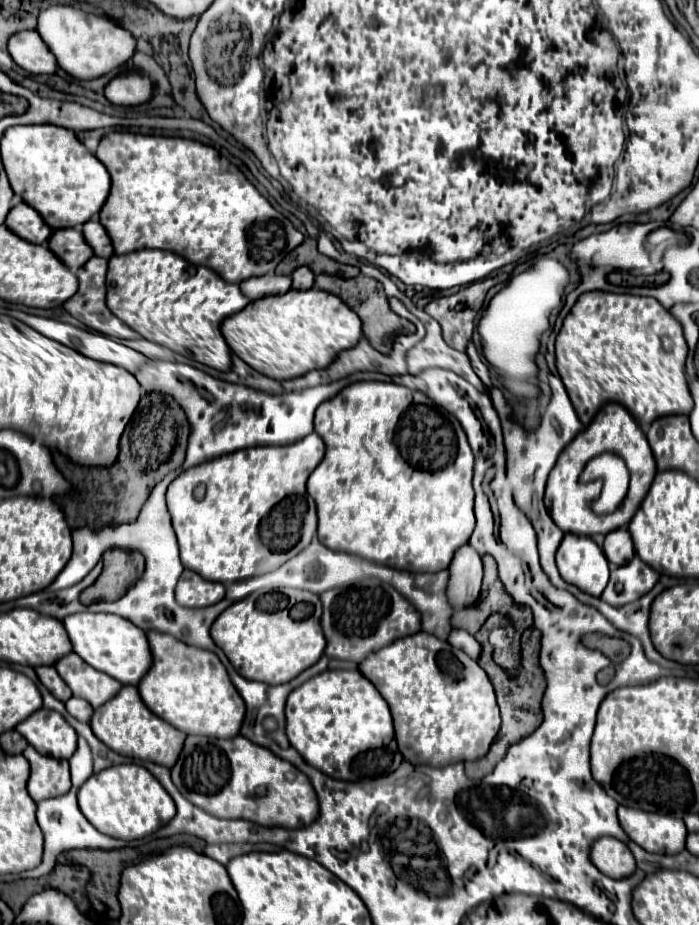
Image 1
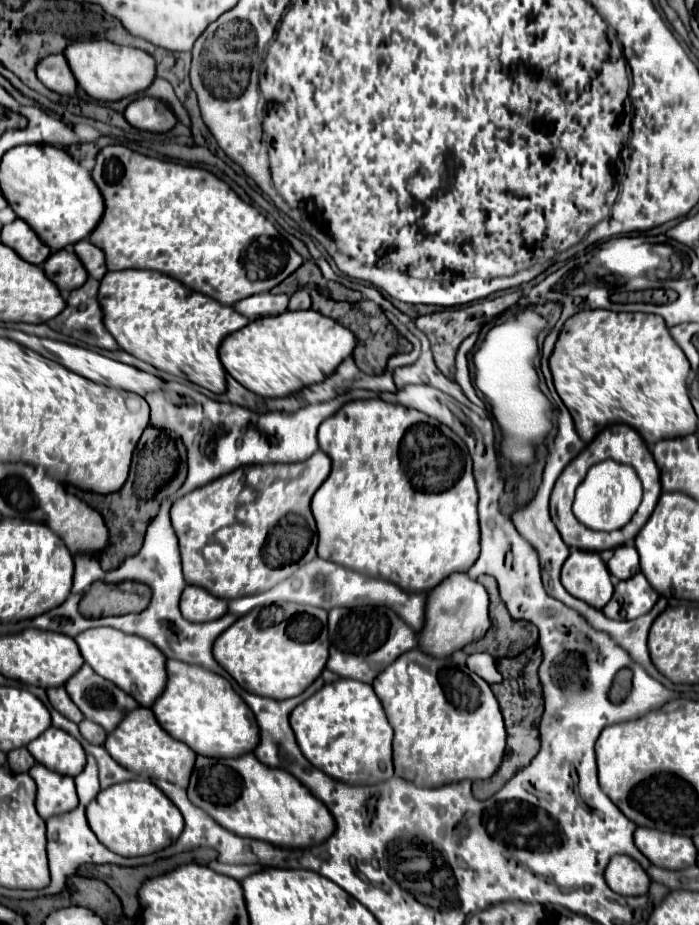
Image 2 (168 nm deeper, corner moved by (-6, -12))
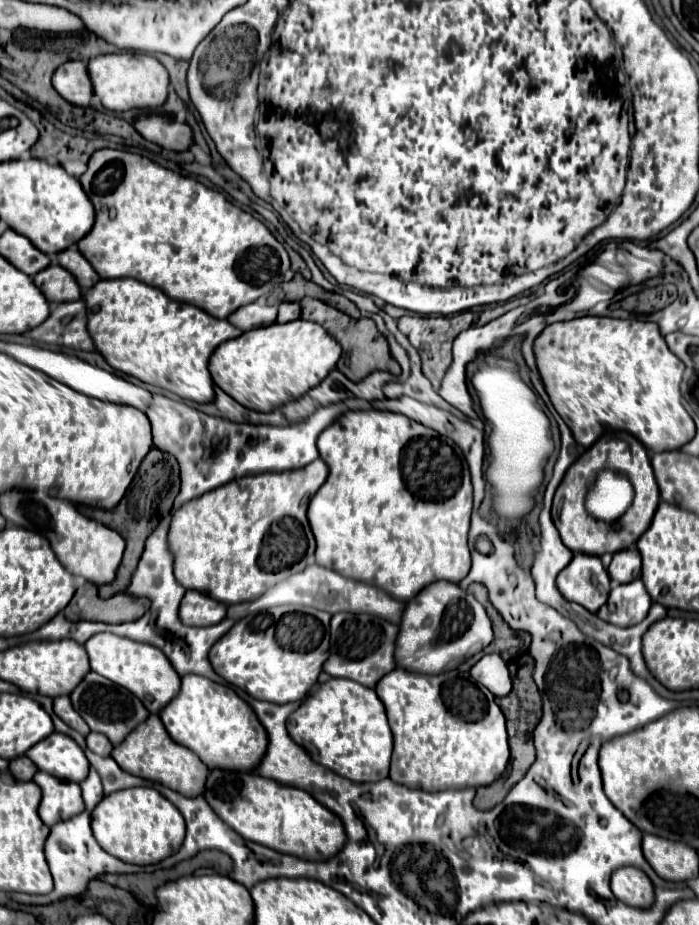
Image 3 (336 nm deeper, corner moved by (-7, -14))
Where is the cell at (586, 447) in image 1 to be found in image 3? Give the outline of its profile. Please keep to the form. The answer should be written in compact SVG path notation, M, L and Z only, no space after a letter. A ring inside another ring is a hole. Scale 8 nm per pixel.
M607 432L565 472L565 478L561 480L553 502L555 502L553 504L555 506L553 508L555 526L561 534L563 544L569 550L591 554L591 556L601 556L605 552L615 554L619 550L627 550L649 528L653 514L657 510L657 504L659 504L659 488L657 488L645 446L631 434ZM601 470L613 470L617 474L623 474L633 484L633 494L635 494L633 504L631 504L629 512L623 516L621 528L615 532L609 530L605 524L597 524L597 520L593 520L593 516L589 516L589 512L585 512L585 492L589 492L589 488L593 486L593 480L597 478L597 474Z

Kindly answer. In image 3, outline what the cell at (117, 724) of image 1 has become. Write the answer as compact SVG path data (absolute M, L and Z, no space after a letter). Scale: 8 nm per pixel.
M151 714L145 724L139 724L127 738L125 744L119 744L113 748L113 760L125 772L133 772L133 776L159 782L167 788L173 788L185 796L201 796L205 792L205 780L209 776L209 768L185 746L171 740L171 736L165 732L165 726L161 724L161 718L157 714Z

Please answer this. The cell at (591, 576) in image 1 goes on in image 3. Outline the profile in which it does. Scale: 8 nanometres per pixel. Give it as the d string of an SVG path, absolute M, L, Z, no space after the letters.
M579 552L559 572L557 588L569 602L577 602L589 612L597 612L607 602L611 590L609 574L603 568L601 558Z

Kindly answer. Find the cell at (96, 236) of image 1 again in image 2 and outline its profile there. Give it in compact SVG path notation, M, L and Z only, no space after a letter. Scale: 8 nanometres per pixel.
M88 238L78 242L78 244L74 244L74 250L76 250L76 256L82 260L84 268L88 270L88 276L92 276L96 280L102 280L104 274L108 272L104 252L98 246L94 246Z

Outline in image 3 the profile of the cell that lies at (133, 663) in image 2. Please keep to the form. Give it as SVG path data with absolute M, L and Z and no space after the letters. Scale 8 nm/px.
M95 634L85 642L85 650L89 654L93 672L133 692L151 714L159 714L161 708L165 708L165 704L177 696L177 688L181 688L181 676L175 672L165 654L151 644L135 642L115 634Z

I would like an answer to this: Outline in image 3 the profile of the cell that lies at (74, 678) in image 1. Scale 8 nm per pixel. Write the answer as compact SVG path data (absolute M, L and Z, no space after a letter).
M89 672L69 698L73 702L73 708L89 724L89 728L93 732L105 734L113 746L121 744L127 738L127 734L133 732L133 728L137 728L137 724L145 722L149 716L149 710L143 706L143 702L137 696L133 696L129 690L113 684L111 680L99 676L97 672Z

